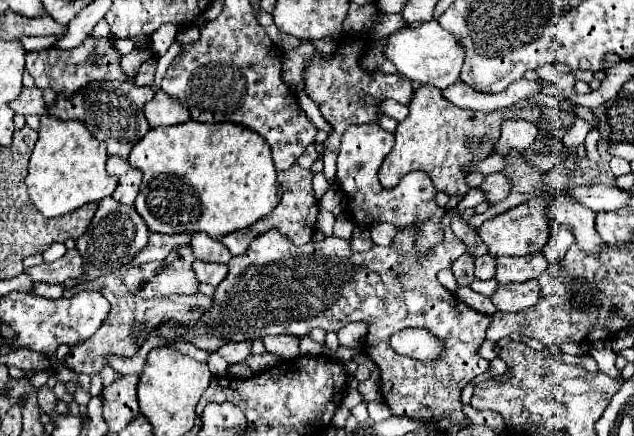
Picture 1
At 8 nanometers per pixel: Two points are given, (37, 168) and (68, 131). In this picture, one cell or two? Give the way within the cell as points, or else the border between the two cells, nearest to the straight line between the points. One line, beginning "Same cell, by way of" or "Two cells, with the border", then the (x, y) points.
Same cell, by way of (45, 155)

